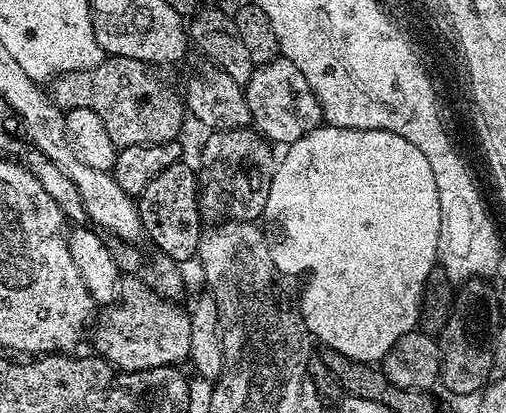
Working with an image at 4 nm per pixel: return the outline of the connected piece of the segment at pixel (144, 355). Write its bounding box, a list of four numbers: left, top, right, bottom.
[91,284,191,371]

